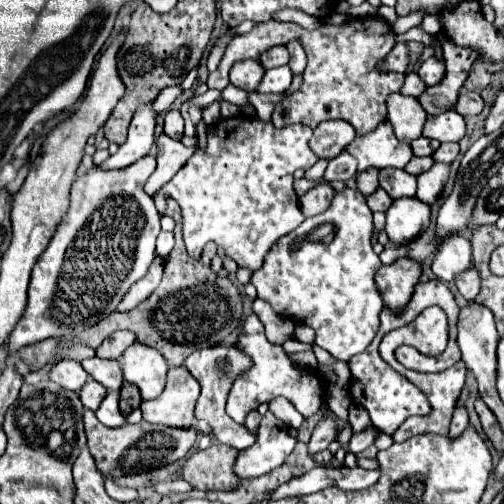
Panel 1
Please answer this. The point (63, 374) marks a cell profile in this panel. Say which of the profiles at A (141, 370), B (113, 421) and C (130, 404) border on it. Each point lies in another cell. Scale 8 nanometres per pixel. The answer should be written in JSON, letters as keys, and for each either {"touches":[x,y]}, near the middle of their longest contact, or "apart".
{"A":"apart","B":"apart","C":"apart"}

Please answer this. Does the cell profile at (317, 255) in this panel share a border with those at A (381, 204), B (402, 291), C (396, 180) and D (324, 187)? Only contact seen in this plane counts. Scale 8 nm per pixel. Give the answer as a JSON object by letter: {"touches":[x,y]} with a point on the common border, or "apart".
{"A":{"touches":[368,205]},"B":{"touches":[378,287]},"C":"apart","D":{"touches":[325,209]}}

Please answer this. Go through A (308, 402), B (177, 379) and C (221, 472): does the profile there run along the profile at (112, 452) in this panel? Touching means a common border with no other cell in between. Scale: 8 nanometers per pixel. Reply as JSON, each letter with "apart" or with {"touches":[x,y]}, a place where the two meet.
{"A":"apart","B":{"touches":[167,425]},"C":{"touches":[188,454]}}

